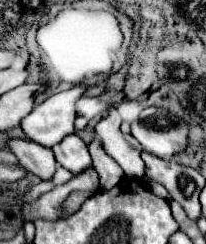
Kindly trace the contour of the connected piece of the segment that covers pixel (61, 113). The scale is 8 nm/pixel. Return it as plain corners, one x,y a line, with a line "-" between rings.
76,85
68,91
56,93
42,103
38,103
32,113
28,113
22,121
20,127
24,131
24,137
28,141
34,141
44,147
52,147
60,143
66,135
74,133
74,103
82,97
84,87

